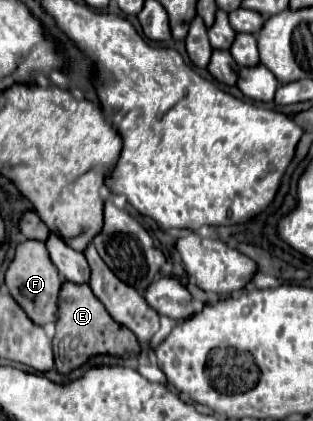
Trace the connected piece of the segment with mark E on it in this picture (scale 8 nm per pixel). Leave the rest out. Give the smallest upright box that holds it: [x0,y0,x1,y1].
[52,281,138,373]

